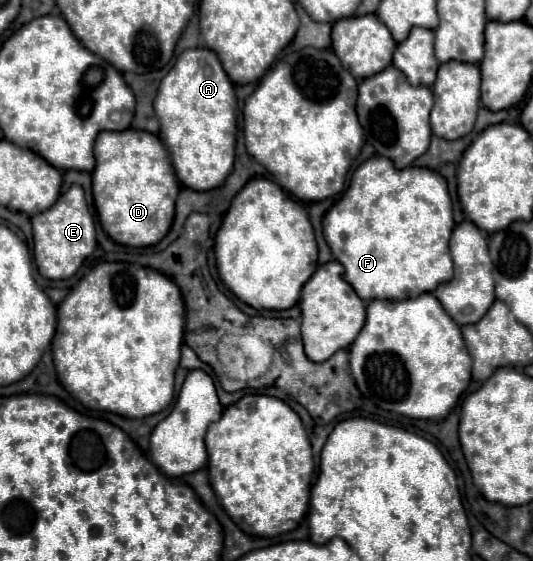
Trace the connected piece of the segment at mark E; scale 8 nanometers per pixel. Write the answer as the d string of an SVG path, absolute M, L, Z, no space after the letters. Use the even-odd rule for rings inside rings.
M72 186L50 210L32 216L32 232L38 272L50 280L64 280L74 276L82 262L96 250L95 222L86 206L84 190L80 186Z

